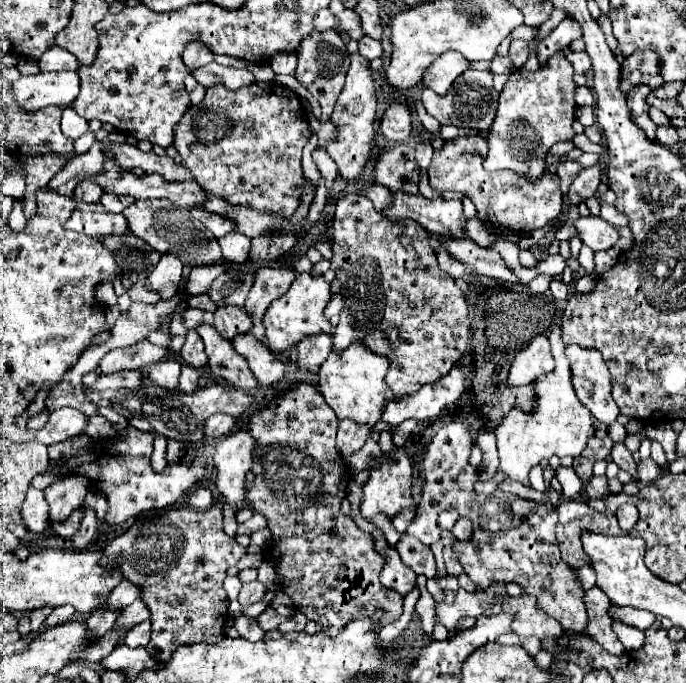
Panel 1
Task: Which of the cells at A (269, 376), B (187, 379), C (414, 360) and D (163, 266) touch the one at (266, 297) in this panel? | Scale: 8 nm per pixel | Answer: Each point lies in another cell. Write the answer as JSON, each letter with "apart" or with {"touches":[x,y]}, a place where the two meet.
{"A":{"touches":[256,336]},"B":"apart","C":"apart","D":"apart"}

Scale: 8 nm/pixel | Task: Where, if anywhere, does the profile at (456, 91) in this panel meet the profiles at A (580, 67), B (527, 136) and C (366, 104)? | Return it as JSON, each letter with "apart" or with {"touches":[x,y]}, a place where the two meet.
{"A":"apart","B":{"touches":[495,113]},"C":"apart"}

